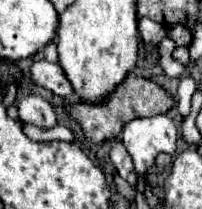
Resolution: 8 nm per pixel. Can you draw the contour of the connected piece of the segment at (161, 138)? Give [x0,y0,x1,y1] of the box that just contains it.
[120,115,178,175]

